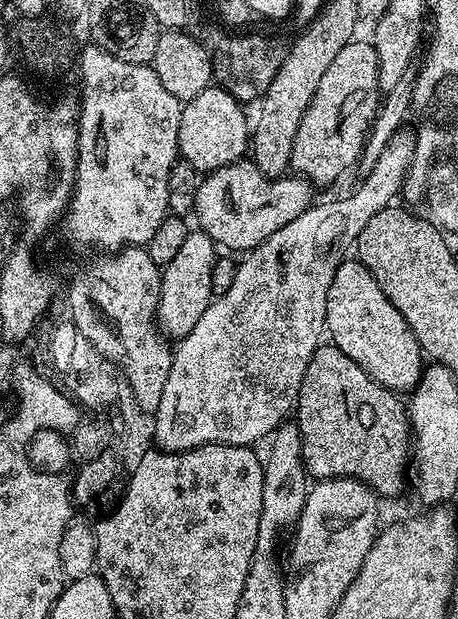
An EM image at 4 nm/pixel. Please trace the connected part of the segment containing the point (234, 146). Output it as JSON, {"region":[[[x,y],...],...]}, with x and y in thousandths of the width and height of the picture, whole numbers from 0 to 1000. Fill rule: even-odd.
{"region":[[[483,141],[437,147],[428,160],[404,165],[389,220],[395,258],[415,263],[441,283],[531,258],[550,234],[550,208],[544,200],[537,204],[537,183],[528,176],[535,176],[531,165],[517,163],[496,144]]]}

